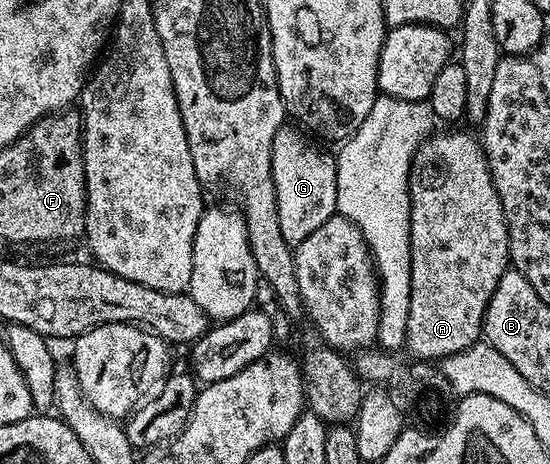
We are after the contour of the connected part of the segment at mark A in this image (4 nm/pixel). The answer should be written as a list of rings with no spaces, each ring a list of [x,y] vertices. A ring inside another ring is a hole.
[[[449,129],[446,135],[434,133],[422,143],[415,157],[411,161],[409,170],[409,200],[411,201],[411,217],[409,218],[409,232],[411,233],[411,305],[407,313],[407,337],[405,347],[411,354],[417,355],[421,361],[440,361],[460,351],[472,347],[482,338],[485,325],[485,310],[495,293],[497,283],[503,277],[503,273],[510,270],[509,261],[509,226],[503,213],[503,205],[499,201],[499,193],[493,184],[493,178],[487,165],[485,148],[476,134],[468,135],[461,129]]]

